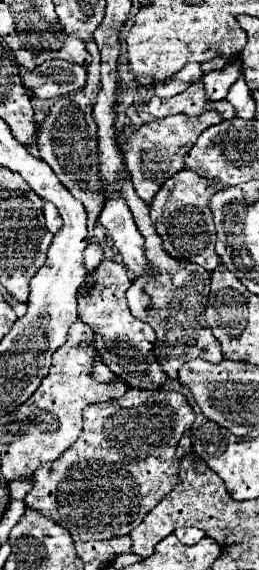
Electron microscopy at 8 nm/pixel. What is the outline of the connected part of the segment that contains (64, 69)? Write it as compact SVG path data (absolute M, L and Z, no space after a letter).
M60 59L46 61L34 67L34 71L20 65L18 71L24 87L40 99L52 99L66 93L74 93L86 85L86 69Z

